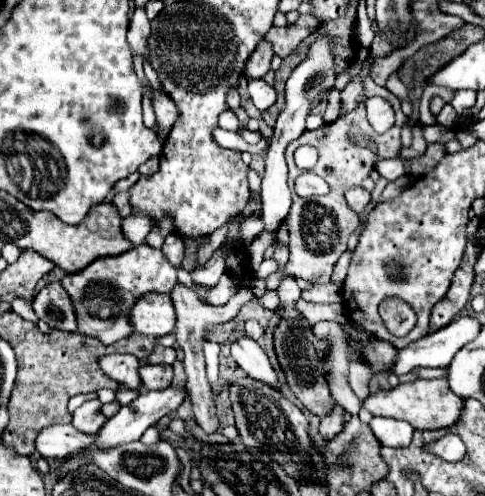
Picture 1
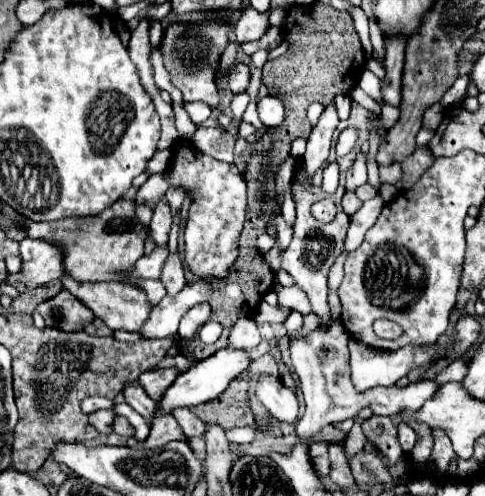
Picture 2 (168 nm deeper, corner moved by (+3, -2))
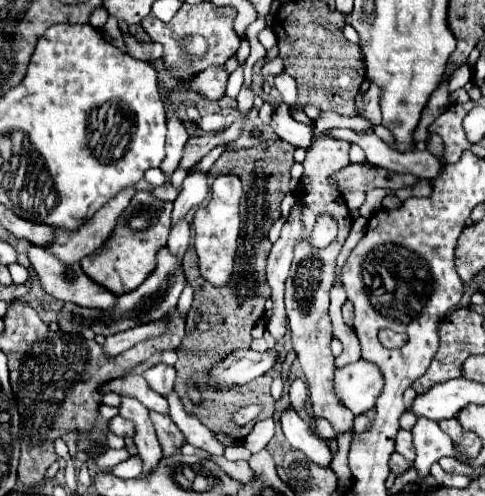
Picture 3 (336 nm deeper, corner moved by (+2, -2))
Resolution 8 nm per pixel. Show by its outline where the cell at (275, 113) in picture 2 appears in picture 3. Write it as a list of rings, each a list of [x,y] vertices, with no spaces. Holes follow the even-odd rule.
[[[280,103],[274,111],[272,111],[272,119],[270,119],[270,127],[274,129],[274,133],[296,145],[296,147],[304,147],[308,149],[310,147],[310,139],[312,139],[312,129],[300,121],[296,121],[292,115],[290,115],[290,107],[286,103]]]

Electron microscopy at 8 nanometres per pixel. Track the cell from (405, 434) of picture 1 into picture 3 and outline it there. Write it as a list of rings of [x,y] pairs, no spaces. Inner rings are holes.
[[[418,419],[412,429],[412,441],[416,451],[414,467],[420,473],[420,479],[430,473],[430,467],[440,457],[456,457],[450,437],[438,427],[438,423],[430,419]]]

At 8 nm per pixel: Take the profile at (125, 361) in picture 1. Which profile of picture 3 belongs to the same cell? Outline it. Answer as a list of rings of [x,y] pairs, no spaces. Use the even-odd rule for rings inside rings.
[[[150,411],[150,419],[154,423],[154,429],[156,429],[156,437],[164,449],[166,455],[172,455],[172,453],[178,453],[178,447],[184,441],[184,435],[182,431],[174,425],[174,421],[168,417],[168,415],[160,415],[156,411]]]

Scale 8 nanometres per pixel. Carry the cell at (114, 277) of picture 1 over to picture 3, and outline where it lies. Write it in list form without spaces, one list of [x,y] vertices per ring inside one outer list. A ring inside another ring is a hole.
[[[194,173],[184,179],[184,189],[174,201],[174,211],[172,211],[172,227],[194,207],[200,205],[208,195],[208,185],[206,185],[206,173]]]

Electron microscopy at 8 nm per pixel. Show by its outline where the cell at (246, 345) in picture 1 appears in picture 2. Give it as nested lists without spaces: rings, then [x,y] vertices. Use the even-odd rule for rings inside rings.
[[[261,375],[257,379],[257,397],[277,421],[291,425],[297,421],[297,397],[293,391],[283,387],[279,379],[271,375]]]

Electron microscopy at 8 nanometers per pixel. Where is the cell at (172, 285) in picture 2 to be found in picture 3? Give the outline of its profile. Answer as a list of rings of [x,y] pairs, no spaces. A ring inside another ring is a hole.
[[[180,221],[172,231],[170,231],[170,239],[168,239],[168,251],[182,261],[186,249],[190,243],[190,225],[186,221]]]

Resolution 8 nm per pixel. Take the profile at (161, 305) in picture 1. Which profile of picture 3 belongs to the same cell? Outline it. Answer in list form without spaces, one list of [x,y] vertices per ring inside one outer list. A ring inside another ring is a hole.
[[[30,247],[28,251],[28,257],[30,257],[30,263],[32,267],[36,269],[38,273],[38,279],[42,283],[42,289],[60,299],[60,301],[70,301],[70,303],[76,303],[80,307],[90,307],[90,309],[102,309],[102,311],[110,311],[116,307],[118,303],[118,297],[110,291],[106,291],[102,285],[90,281],[90,277],[82,271],[80,263],[72,263],[72,265],[66,265],[66,263],[60,263],[58,259],[54,259],[54,255],[50,255],[48,251],[44,251],[42,247]]]

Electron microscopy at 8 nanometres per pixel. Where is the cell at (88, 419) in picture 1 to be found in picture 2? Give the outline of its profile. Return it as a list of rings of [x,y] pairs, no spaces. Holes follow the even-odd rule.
[[[97,411],[89,415],[89,423],[101,433],[101,435],[109,435],[113,431],[113,419],[115,419],[115,411]]]

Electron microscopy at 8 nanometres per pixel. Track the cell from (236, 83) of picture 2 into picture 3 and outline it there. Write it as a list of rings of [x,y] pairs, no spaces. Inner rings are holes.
[[[208,67],[192,81],[192,89],[206,99],[222,99],[226,95],[226,85],[228,73],[224,67]]]

